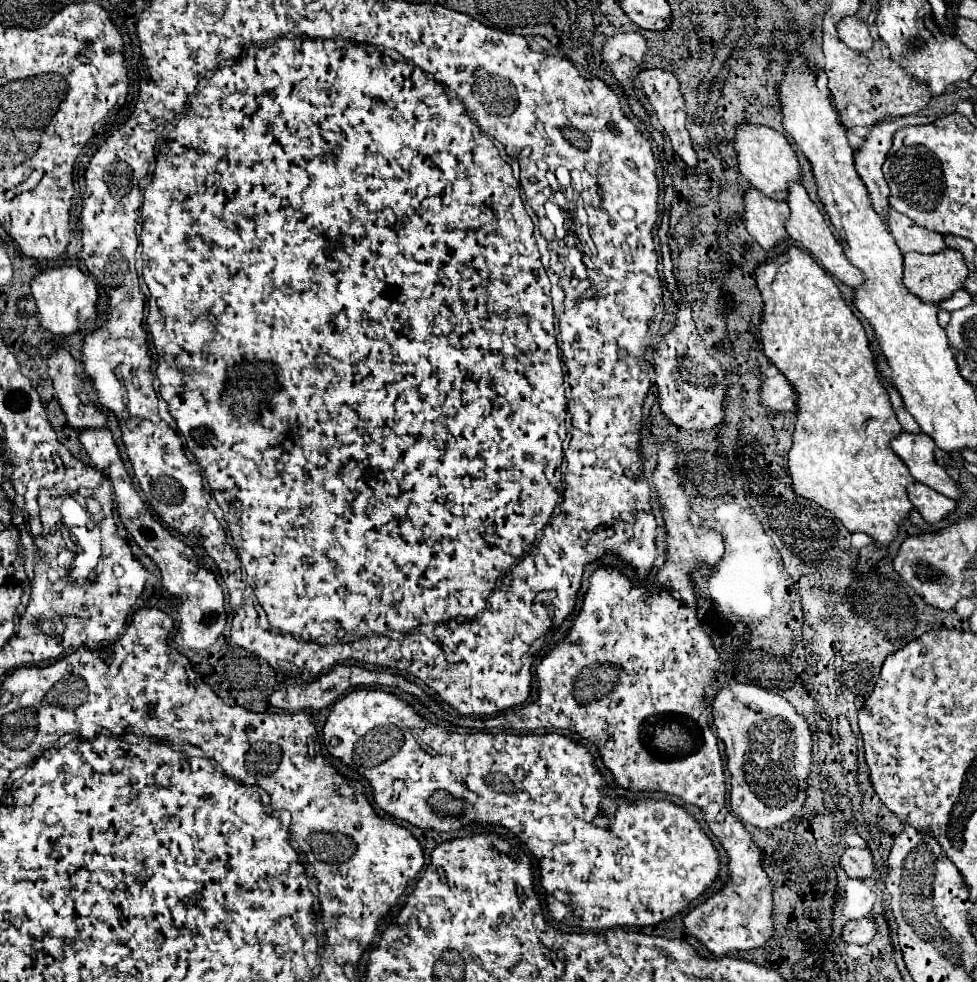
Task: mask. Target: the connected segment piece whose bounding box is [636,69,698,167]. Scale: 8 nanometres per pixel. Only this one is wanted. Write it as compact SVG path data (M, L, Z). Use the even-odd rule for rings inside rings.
M642 69L642 71L638 71L636 79L638 79L638 89L644 91L644 97L646 97L648 103L652 105L652 109L654 109L654 113L656 113L656 117L658 117L662 129L664 129L664 133L670 137L676 155L678 155L688 167L696 167L698 159L696 159L694 147L692 147L690 133L686 131L684 101L682 101L682 95L680 95L676 77L674 77L672 73L668 73L668 71L662 71L662 69Z

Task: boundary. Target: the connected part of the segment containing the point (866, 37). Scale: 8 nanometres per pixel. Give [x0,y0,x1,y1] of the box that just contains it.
[836,17,872,53]

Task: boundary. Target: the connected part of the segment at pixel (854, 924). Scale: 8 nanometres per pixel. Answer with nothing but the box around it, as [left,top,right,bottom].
[842,917,876,945]

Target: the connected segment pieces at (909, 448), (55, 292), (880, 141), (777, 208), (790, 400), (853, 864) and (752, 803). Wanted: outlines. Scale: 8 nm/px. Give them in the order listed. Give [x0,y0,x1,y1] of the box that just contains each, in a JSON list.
[[890,433,960,499],[30,265,98,335],[854,115,936,215],[744,187,790,251],[760,375,796,411],[840,847,874,879],[712,683,812,829]]

